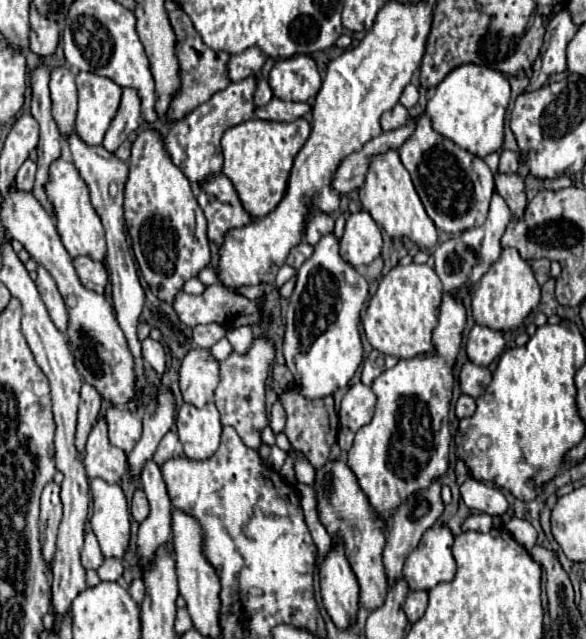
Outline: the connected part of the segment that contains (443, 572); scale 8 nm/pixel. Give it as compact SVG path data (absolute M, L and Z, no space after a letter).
M435 524L427 530L427 534L423 534L419 546L407 556L405 566L403 566L403 578L411 590L431 590L439 582L453 580L457 566L455 566L455 558L451 554L451 546L453 546L453 534L445 524Z

